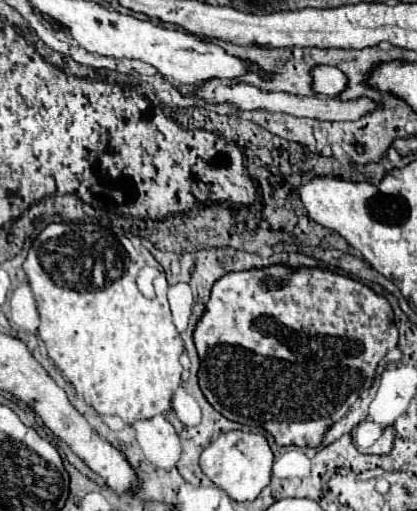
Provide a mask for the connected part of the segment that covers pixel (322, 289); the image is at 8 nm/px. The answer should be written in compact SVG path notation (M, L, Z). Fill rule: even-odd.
M267 266L261 270L245 270L245 272L229 272L217 284L213 284L211 298L207 302L207 310L203 318L197 322L197 328L193 332L193 340L201 358L201 368L199 368L199 386L209 400L209 404L221 412L225 418L247 424L251 428L265 428L269 434L273 434L275 442L279 446L319 446L325 430L337 422L349 408L341 408L343 402L351 398L351 394L361 394L367 390L373 382L373 372L377 364L383 360L383 356L397 346L397 328L393 322L393 314L389 310L389 302L377 296L373 290L369 290L365 284L355 282L347 276L339 276L329 270L319 270L319 268L299 268L297 272L291 272L287 266Z

